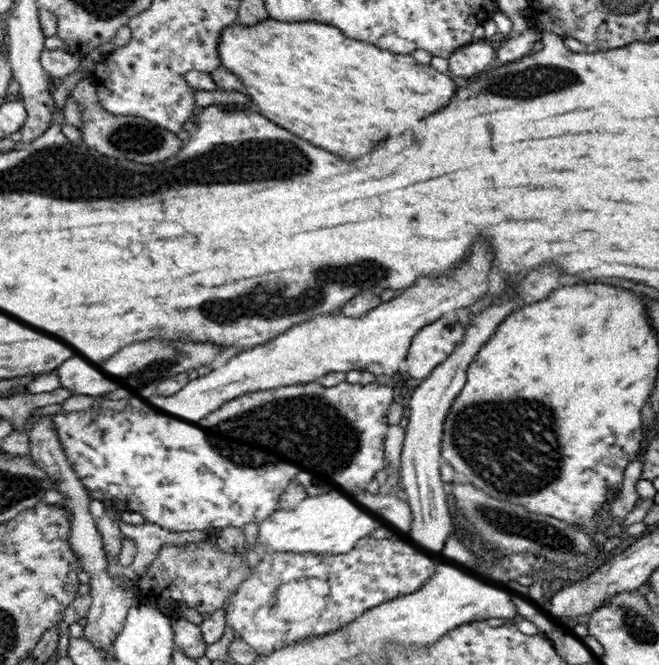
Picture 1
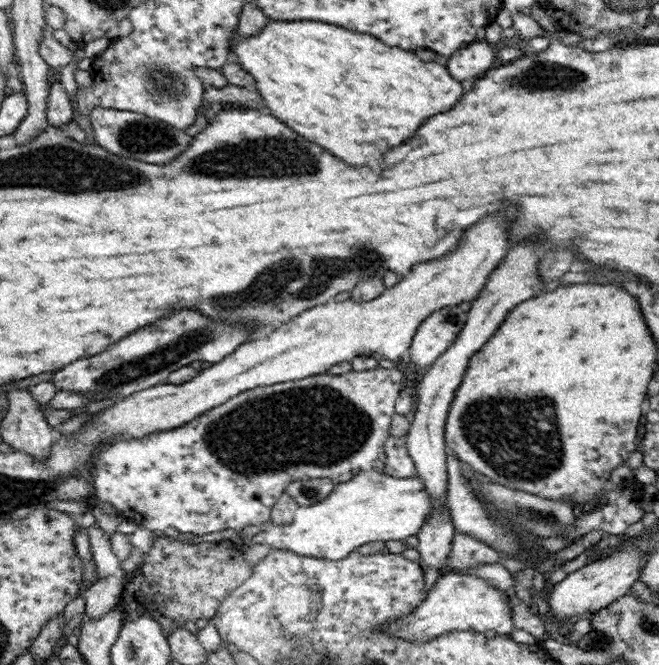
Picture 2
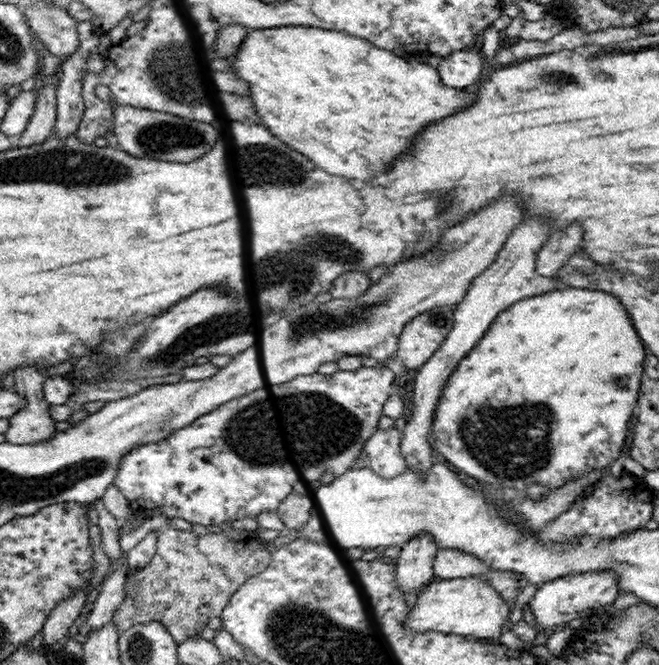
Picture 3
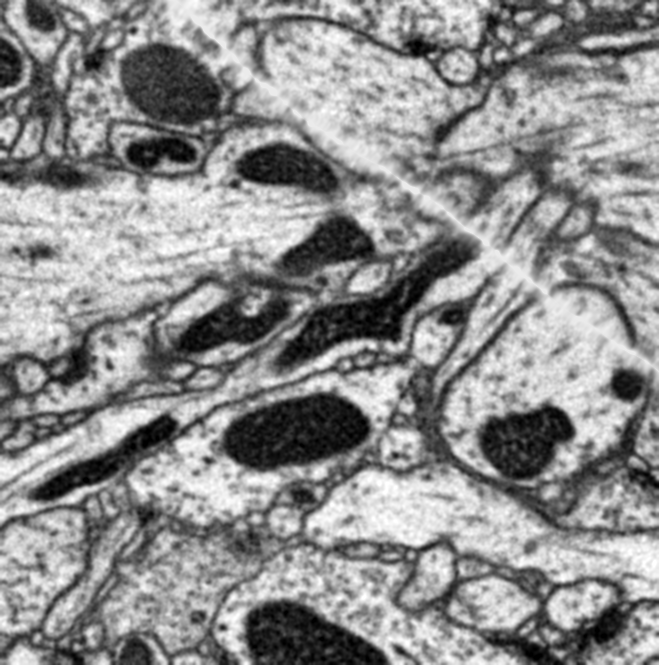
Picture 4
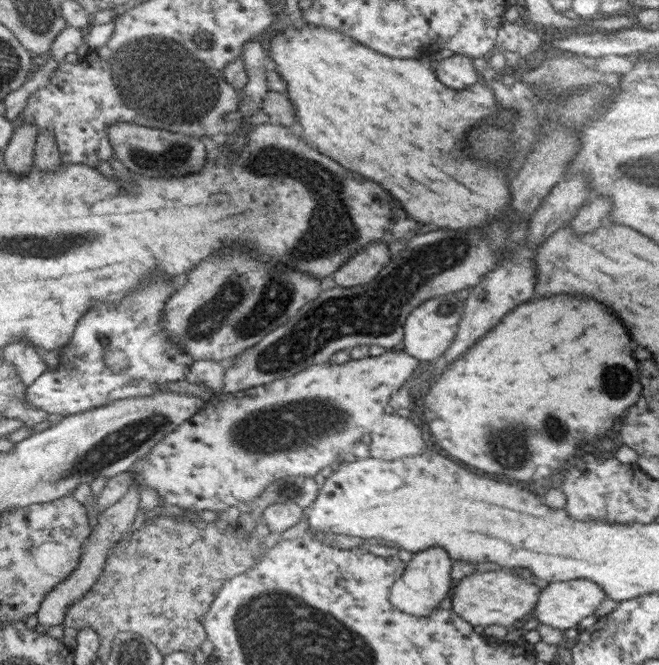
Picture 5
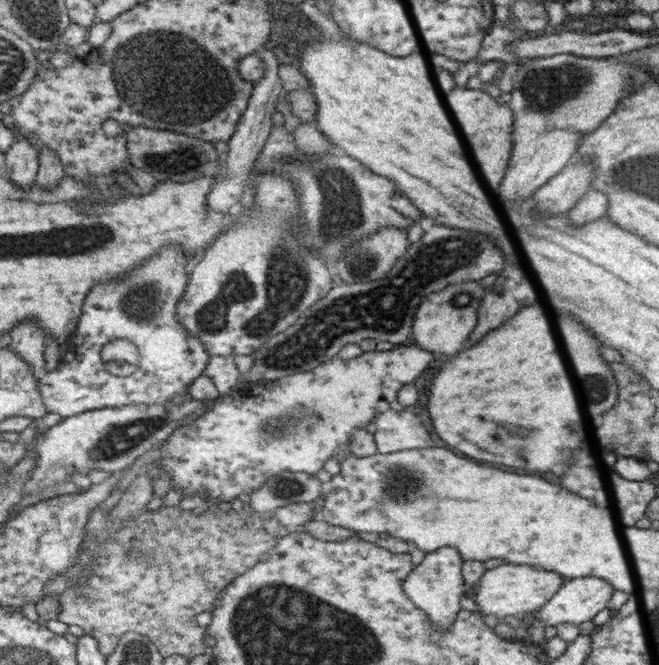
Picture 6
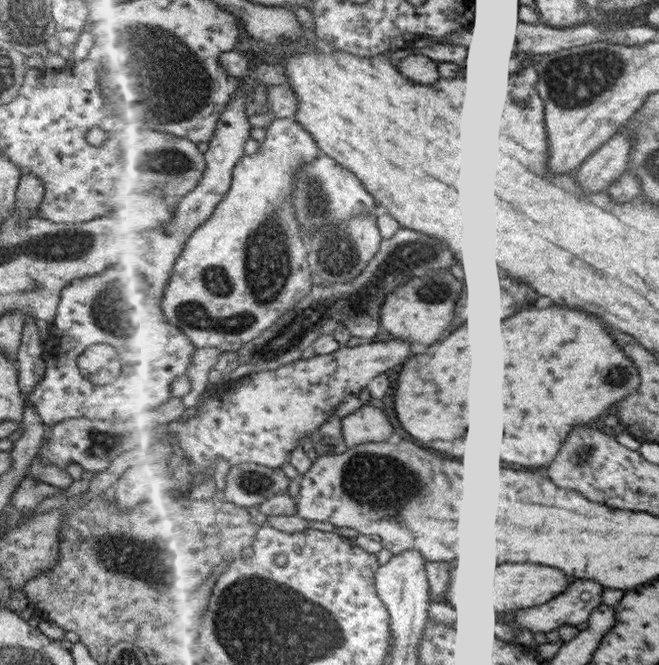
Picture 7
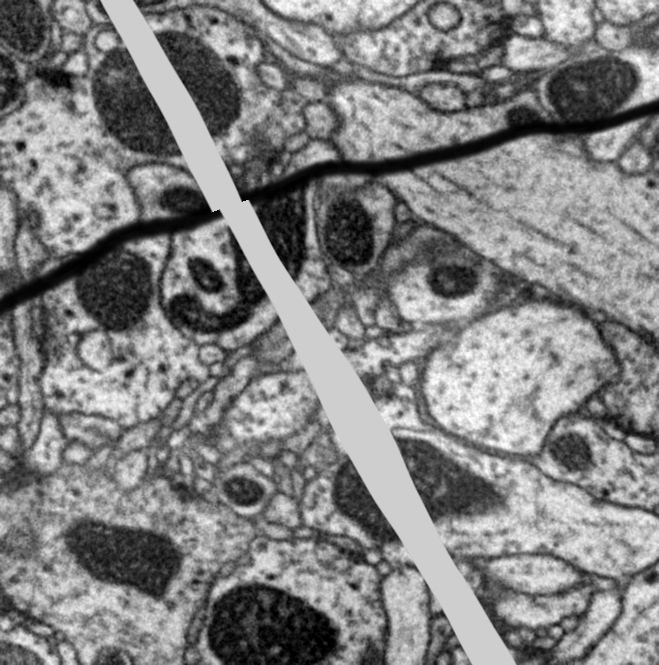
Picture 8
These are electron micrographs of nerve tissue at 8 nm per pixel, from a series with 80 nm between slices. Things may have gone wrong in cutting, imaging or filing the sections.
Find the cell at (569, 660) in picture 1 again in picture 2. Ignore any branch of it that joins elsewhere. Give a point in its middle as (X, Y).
(650, 640)

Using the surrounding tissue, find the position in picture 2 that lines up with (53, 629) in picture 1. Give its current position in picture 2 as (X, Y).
(48, 636)

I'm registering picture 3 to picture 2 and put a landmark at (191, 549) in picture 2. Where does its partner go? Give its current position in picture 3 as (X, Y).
(202, 545)

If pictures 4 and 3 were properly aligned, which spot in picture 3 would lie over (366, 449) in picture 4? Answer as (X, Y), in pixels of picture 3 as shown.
(350, 449)

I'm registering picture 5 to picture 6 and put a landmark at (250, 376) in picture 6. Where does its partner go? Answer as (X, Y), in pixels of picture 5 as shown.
(241, 379)

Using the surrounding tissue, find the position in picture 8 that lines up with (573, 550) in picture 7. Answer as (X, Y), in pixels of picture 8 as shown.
(572, 542)

